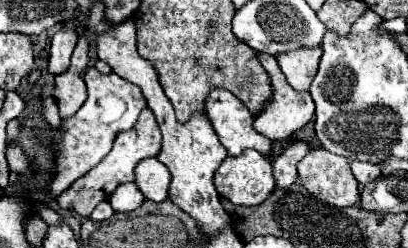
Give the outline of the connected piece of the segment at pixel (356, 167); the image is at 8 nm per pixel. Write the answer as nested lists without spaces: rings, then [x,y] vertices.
[[[353,161],[351,163],[351,171],[357,177],[357,183],[359,185],[365,185],[369,181],[375,181],[381,175],[377,165],[373,165],[373,163],[361,163],[361,161]]]

